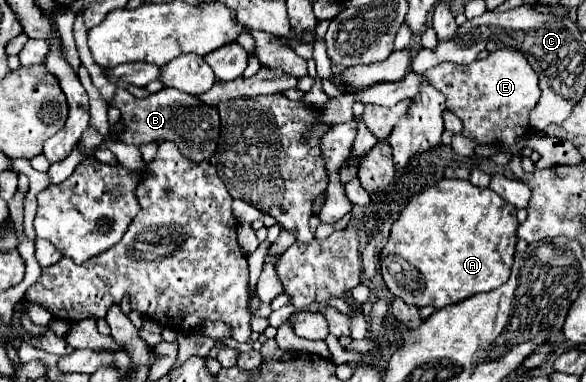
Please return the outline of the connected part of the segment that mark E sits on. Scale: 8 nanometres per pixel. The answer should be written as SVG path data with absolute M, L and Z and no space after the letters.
M502 47L502 49L492 51L486 59L476 59L470 65L440 63L422 75L408 71L408 75L402 81L378 83L370 89L354 91L344 97L334 97L326 103L322 111L324 117L320 117L320 121L328 121L330 125L348 121L350 107L354 101L392 107L406 97L418 95L424 81L428 81L432 87L436 87L438 91L446 95L446 109L458 115L464 123L462 135L478 141L480 145L494 145L494 143L512 145L516 139L520 139L528 127L528 113L536 107L540 99L538 77L534 69L530 67L530 63L526 61L526 57L516 49Z

